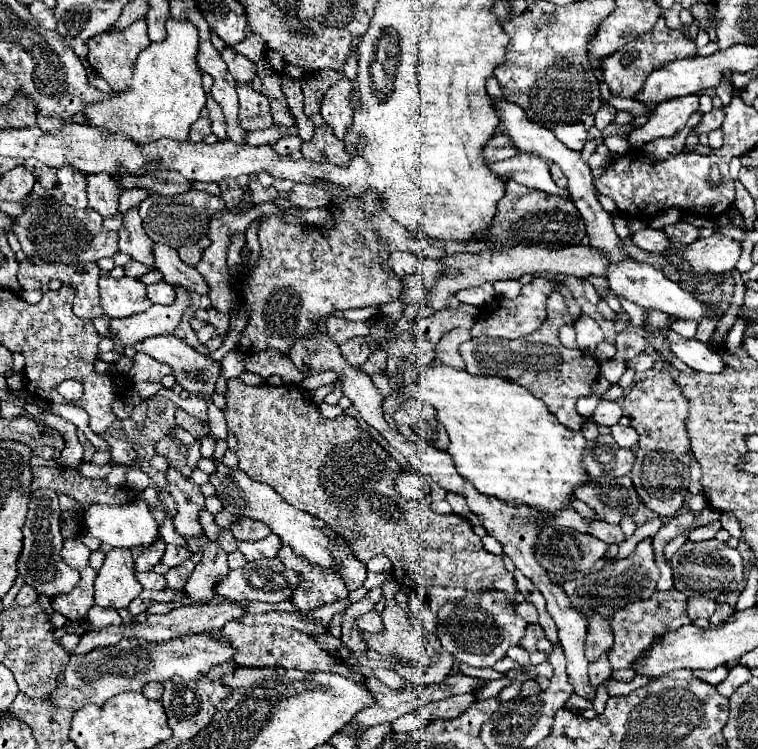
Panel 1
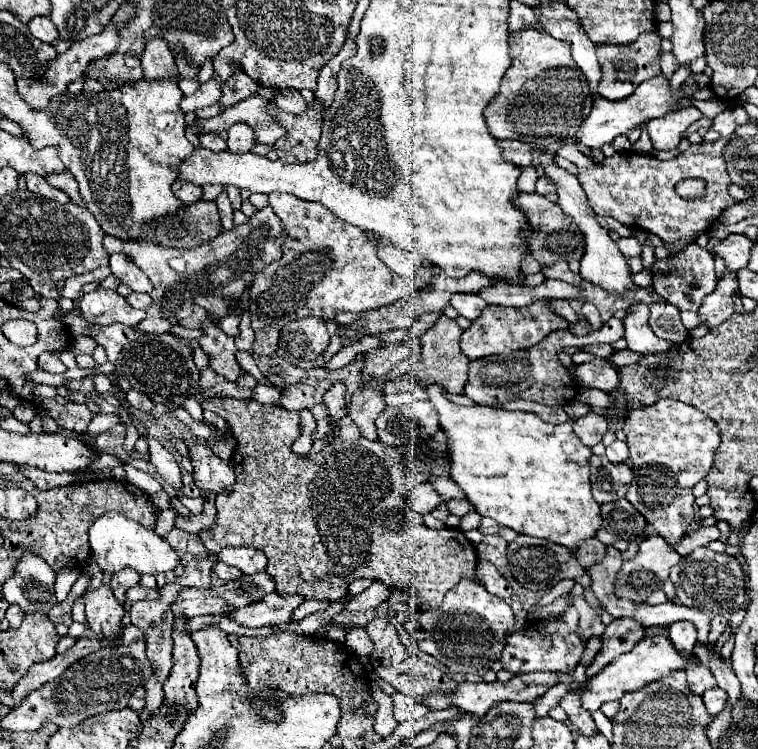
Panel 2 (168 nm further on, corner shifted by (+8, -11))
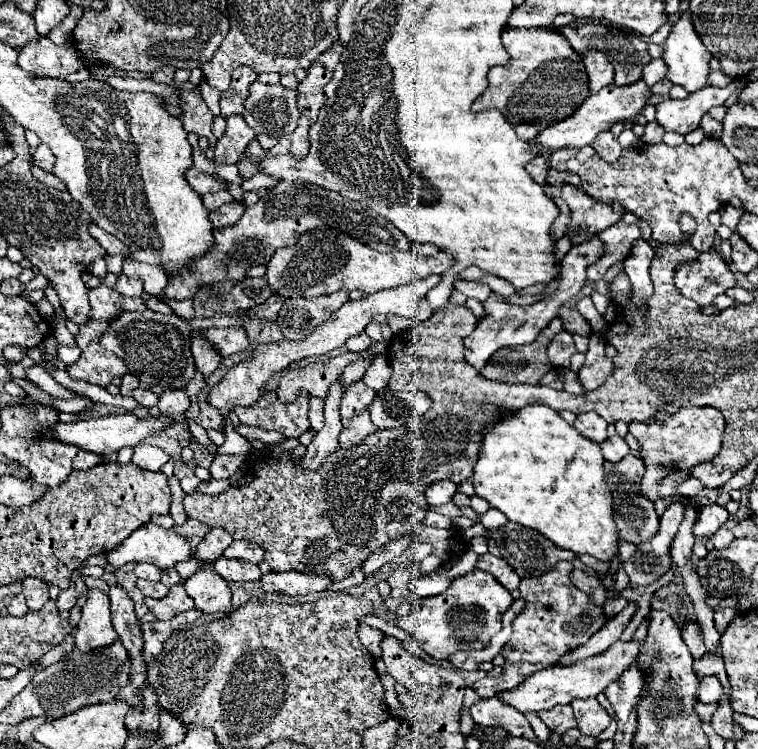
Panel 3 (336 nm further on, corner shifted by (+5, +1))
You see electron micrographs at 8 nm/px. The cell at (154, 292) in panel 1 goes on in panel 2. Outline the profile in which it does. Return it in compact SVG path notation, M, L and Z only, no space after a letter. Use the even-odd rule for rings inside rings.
M130 292L126 300L132 308L140 308L140 310L146 310L152 304L152 298L148 294L138 294L138 292Z

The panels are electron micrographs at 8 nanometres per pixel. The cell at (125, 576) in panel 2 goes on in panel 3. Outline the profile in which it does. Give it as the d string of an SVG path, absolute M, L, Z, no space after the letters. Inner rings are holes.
M113 584L109 590L109 598L111 598L111 616L113 616L115 632L123 640L123 646L127 648L127 652L131 656L131 666L133 666L129 684L121 690L121 694L117 698L125 700L131 706L133 704L139 706L141 698L137 696L137 690L143 684L143 680L147 678L147 670L143 668L143 660L141 660L141 648L143 648L141 626L135 616L135 610L133 610L133 600L129 598L129 594L123 586Z

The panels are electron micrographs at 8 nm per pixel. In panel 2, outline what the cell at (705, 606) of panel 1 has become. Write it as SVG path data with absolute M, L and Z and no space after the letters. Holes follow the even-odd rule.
M676 622L668 626L668 636L682 656L692 656L696 646L696 628L690 622Z

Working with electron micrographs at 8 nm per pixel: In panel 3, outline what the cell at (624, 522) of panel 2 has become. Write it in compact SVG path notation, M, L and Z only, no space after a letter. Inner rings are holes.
M629 496L623 500L615 498L613 520L617 524L617 538L633 544L649 540L649 536L655 536L659 530L659 518L653 502L643 496Z

